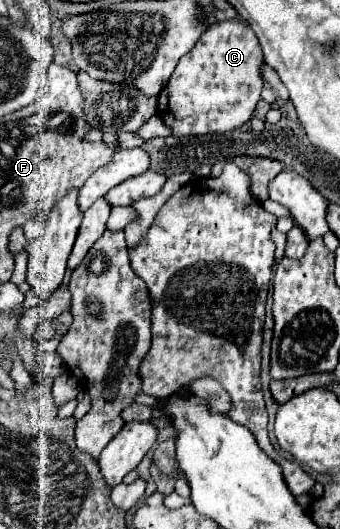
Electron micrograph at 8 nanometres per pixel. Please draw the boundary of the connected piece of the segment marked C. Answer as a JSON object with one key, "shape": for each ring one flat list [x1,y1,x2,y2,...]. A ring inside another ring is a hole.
{"shape":[[242,17,212,23,202,39,186,53,158,97,158,111,174,135,224,133,242,127,260,99,262,51]]}

